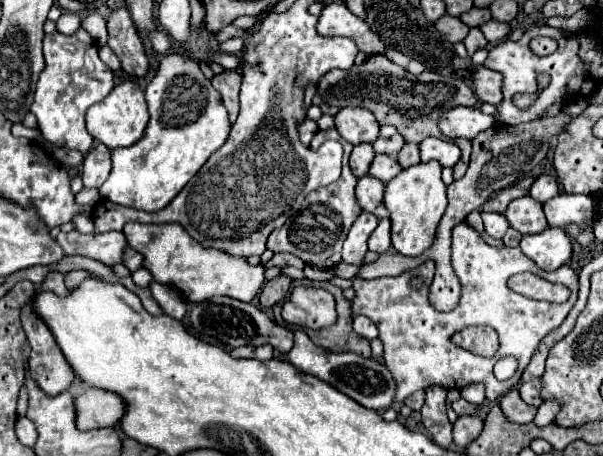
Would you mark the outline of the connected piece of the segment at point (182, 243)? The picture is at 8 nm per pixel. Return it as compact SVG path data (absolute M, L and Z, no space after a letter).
M126 223L124 235L128 245L142 253L142 267L148 269L154 281L176 287L188 301L200 303L216 295L226 295L250 303L264 285L264 267L250 265L244 257L234 257L220 249L206 249L194 241L182 225L174 223Z

